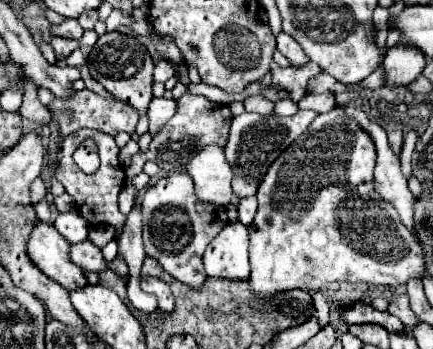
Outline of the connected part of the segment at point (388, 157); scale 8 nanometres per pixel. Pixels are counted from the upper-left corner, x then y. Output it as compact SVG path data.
M340 106L340 108L346 112L346 116L352 116L352 120L356 120L358 126L364 128L364 132L374 140L376 156L378 156L376 168L374 168L374 190L382 196L382 200L386 200L388 204L392 204L392 206L396 208L396 212L400 214L402 224L406 224L406 228L410 228L410 232L412 232L412 236L414 236L414 200L416 200L416 198L414 198L412 192L408 190L406 178L404 178L402 172L400 172L400 162L398 162L398 158L394 156L394 152L392 152L390 146L388 146L386 130L384 130L380 124L372 122L372 120L364 114L364 110L360 110L360 108L356 108L356 106Z

